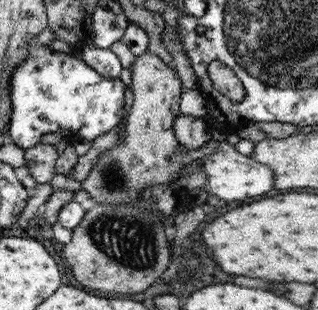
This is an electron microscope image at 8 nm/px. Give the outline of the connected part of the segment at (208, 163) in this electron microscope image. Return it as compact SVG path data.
M212 130L212 139L219 141L219 148L210 155L205 155L203 169L207 175L206 183L209 184L209 191L225 201L239 201L249 197L259 197L269 191L273 191L273 171L258 162L252 155L246 156L237 152L227 142L227 136L221 131Z

